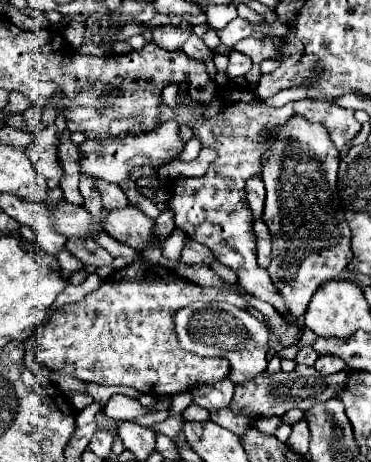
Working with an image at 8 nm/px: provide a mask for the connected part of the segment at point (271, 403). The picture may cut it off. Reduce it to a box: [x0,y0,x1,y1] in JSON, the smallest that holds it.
[211,365,351,435]

